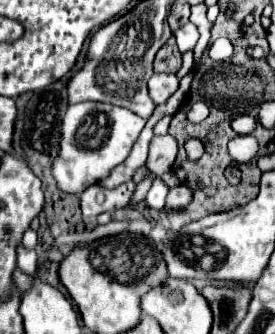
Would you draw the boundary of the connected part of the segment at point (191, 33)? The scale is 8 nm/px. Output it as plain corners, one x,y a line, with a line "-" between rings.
187,23
185,27
175,31
175,39
177,39
179,51
187,53
187,51
191,51
195,47
195,43
199,39
199,31
197,31
197,27
193,23

